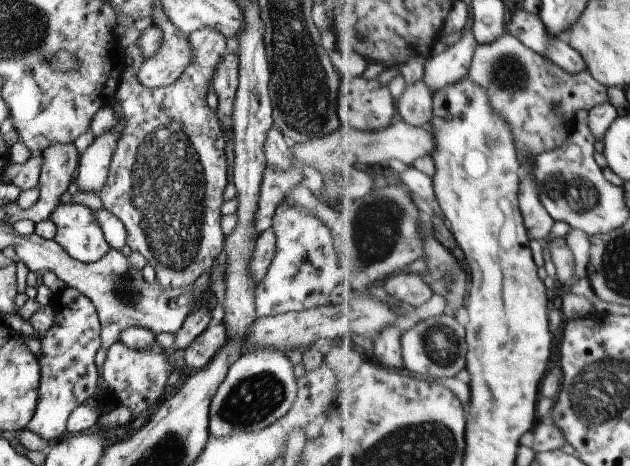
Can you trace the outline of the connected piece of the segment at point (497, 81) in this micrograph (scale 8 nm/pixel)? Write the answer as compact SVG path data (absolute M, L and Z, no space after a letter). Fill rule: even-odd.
M511 33L504 34L497 42L479 46L468 77L489 93L489 102L494 111L510 124L520 158L526 158L528 155L538 156L562 147L568 139L576 114L579 111L590 112L609 100L607 87L595 80L588 70L580 74L569 74L552 60L527 48Z

